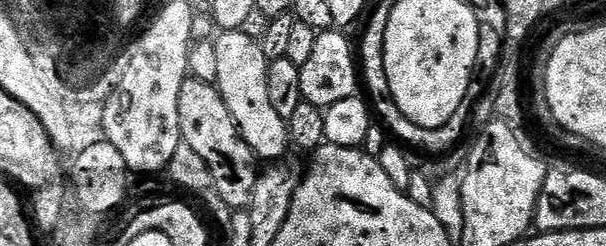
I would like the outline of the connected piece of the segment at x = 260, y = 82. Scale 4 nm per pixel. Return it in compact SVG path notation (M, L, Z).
M224 31L214 40L217 57L217 71L214 86L218 87L225 105L231 111L239 133L249 149L260 160L275 161L283 150L288 150L287 124L277 115L269 103L269 85L266 84L268 60L260 44L245 37L245 33Z

